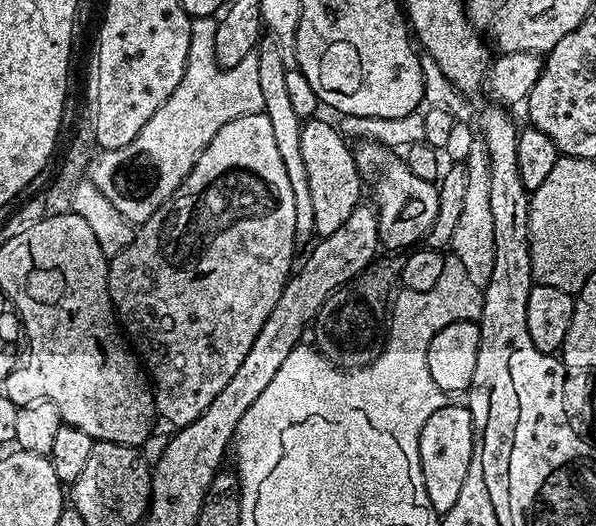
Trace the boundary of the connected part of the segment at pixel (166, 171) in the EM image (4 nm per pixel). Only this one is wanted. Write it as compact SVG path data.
M214 16L191 19L188 62L180 86L176 86L164 106L144 122L144 130L140 130L128 146L99 151L90 161L88 178L82 179L76 190L72 190L70 211L88 224L107 258L124 251L135 234L132 225L152 218L158 207L178 189L220 126L228 126L232 118L262 111L264 97L260 90L256 51L236 62L236 66L222 68L216 62L215 23Z

